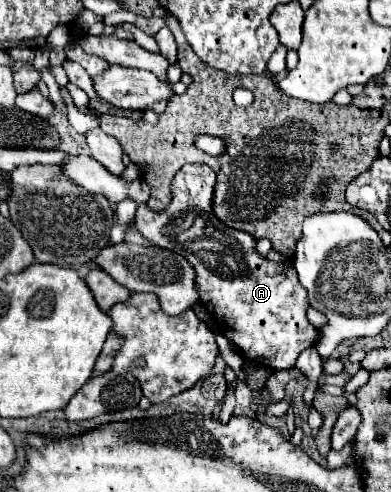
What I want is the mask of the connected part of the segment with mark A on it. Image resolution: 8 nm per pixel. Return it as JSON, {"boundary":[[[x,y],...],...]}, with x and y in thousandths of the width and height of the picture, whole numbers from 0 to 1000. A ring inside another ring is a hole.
{"boundary":[[[471,333],[440,366],[435,378],[440,407],[425,419],[425,427],[394,431],[373,415],[353,419],[348,463],[394,500],[455,512],[496,541],[517,618],[547,642],[547,650],[573,671],[573,683],[593,695],[593,703],[609,707],[624,736],[670,740],[696,752],[747,748],[767,715],[803,703],[803,695],[813,691],[813,671],[783,646],[783,626],[788,626],[783,589],[767,581],[747,541],[737,541],[731,533],[691,533],[680,524],[665,524],[655,516],[655,488],[639,476],[598,467],[552,443],[552,435],[542,431],[547,378],[552,378],[552,354],[542,341],[522,333]]]}

